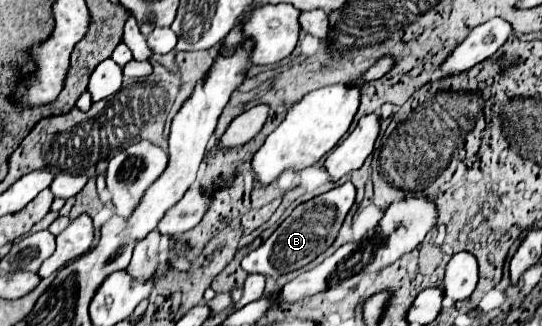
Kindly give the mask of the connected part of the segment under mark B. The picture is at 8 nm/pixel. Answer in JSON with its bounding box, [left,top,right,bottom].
[242,181,356,277]

